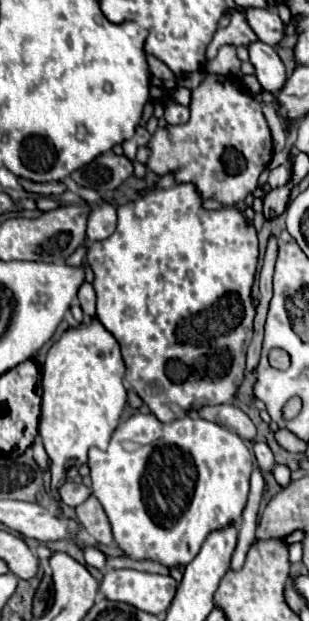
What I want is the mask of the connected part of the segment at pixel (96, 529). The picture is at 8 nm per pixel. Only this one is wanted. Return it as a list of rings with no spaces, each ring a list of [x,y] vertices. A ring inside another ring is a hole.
[[[89,495],[89,499],[77,507],[77,519],[83,525],[83,529],[97,539],[97,543],[101,543],[101,545],[113,543],[107,515],[95,495]]]

